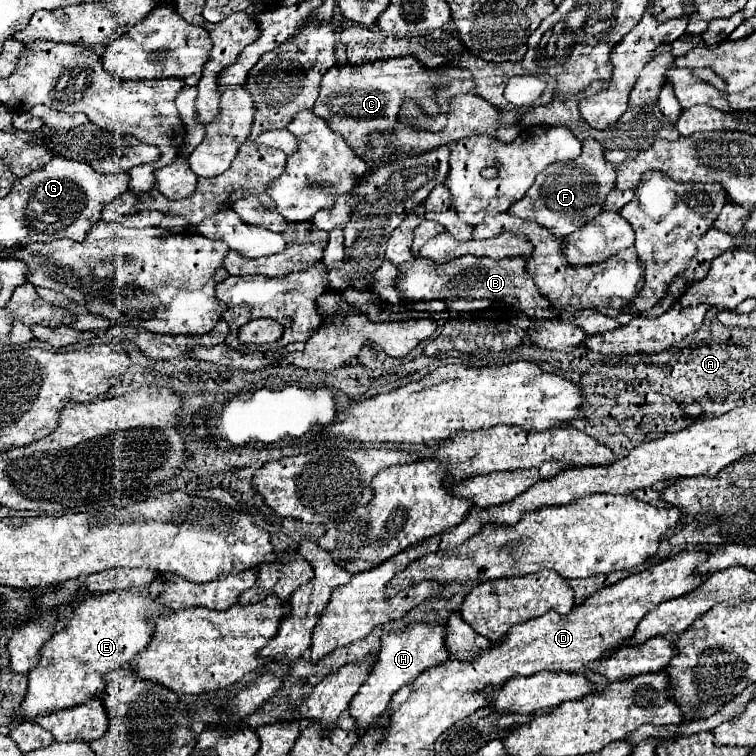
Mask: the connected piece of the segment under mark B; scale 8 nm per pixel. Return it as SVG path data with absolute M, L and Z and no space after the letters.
M462 256L446 266L434 266L428 258L412 258L402 264L398 274L398 292L404 302L420 302L420 300L444 300L448 304L448 312L456 318L462 312L486 310L498 304L498 308L512 306L514 310L526 312L530 318L548 320L562 318L562 312L554 310L546 296L536 288L534 280L524 268L522 258L478 258L478 256Z

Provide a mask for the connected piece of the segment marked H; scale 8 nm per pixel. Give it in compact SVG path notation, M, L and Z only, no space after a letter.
M416 622L408 624L404 630L390 632L380 638L380 654L378 660L368 676L368 680L360 686L360 690L350 700L350 716L356 720L356 728L366 732L372 726L386 726L390 722L390 700L406 684L412 684L424 670L430 666L440 666L450 658L446 650L446 624L430 624L430 622Z

